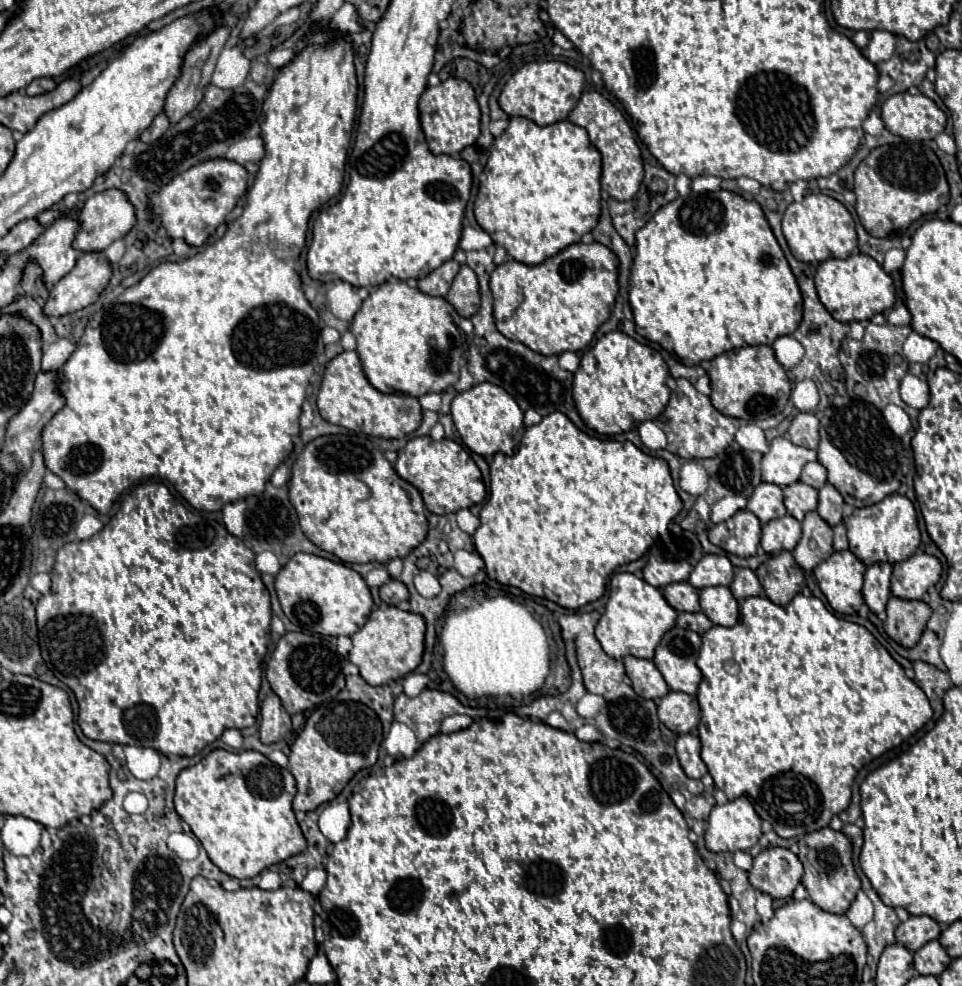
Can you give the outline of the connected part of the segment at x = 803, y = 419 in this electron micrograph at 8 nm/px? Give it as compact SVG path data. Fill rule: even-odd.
M799 412L787 432L787 438L805 448L817 448L819 444L819 418L813 412Z

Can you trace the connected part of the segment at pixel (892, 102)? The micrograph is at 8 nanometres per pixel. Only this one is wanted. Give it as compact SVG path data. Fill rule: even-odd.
M899 92L885 100L881 118L889 132L907 140L931 140L945 130L945 112L925 94Z

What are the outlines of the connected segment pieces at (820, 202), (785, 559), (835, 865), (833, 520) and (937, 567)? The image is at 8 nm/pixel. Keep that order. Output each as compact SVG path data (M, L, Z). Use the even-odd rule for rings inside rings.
M807 194L801 202L789 204L783 214L783 234L793 256L801 262L819 264L829 258L847 258L857 250L853 216L839 200L825 194Z
M789 550L773 554L755 572L767 598L779 606L789 604L793 596L799 594L805 586L803 570L797 566Z
M829 826L821 828L817 832L809 832L799 840L799 860L805 866L805 874L803 874L803 886L809 892L809 898L823 910L831 912L831 914L845 914L851 906L851 902L855 900L857 890L861 888L861 880L853 868L853 844L851 840L843 834L843 832L835 832ZM813 862L819 862L819 866L815 864L817 872L815 874L811 870Z
M829 482L823 488L819 488L817 512L829 526L835 526L843 520L843 496Z
M913 554L911 558L893 566L891 590L893 596L905 600L921 600L923 594L941 578L941 562L931 554Z

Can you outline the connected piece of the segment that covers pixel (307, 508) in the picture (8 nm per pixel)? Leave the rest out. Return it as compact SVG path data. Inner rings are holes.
M349 432L335 436L319 436L311 440L293 464L289 482L289 500L293 502L303 534L321 550L335 554L343 562L381 562L387 564L393 558L405 558L427 536L425 504L419 490L405 482L383 452L369 440L367 434Z

